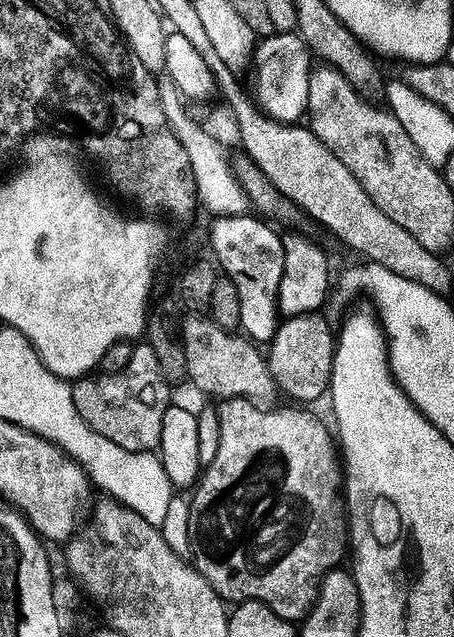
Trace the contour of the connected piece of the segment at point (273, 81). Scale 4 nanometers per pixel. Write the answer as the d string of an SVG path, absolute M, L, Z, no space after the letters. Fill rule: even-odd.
M294 31L287 32L283 36L264 36L262 39L256 43L254 49L253 49L253 64L255 60L255 92L253 88L253 96L254 99L257 101L257 104L259 108L262 109L263 112L265 112L268 116L270 116L272 119L276 121L282 121L282 122L295 122L298 121L300 117L304 115L307 111L307 94L309 92L309 80L310 80L310 74L313 69L313 56L312 53L309 51L306 42L302 39L302 37L298 34L296 34Z

